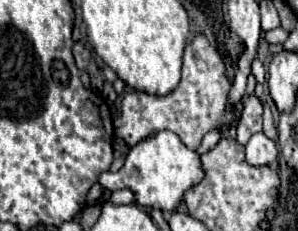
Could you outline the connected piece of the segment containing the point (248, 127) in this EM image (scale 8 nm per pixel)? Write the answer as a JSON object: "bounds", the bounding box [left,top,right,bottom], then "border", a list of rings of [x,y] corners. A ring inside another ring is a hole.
{"bounds":[235,95,263,145],"border":[[[255,95],[243,101],[243,111],[239,115],[237,131],[235,131],[237,143],[245,145],[251,135],[255,135],[255,133],[261,131],[261,113],[263,113],[261,101]]]}

